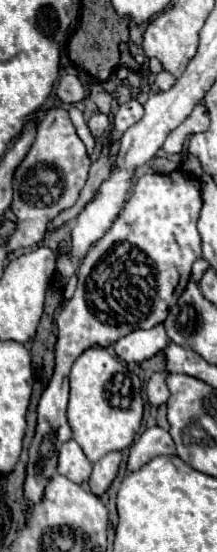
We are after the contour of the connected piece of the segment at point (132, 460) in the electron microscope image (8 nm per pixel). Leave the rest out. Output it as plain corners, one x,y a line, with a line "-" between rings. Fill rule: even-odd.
153,425
145,429
145,433
139,437
137,443
133,443
127,459
127,469
137,471
145,463
149,463
157,455
175,455
175,443
173,437
159,425

